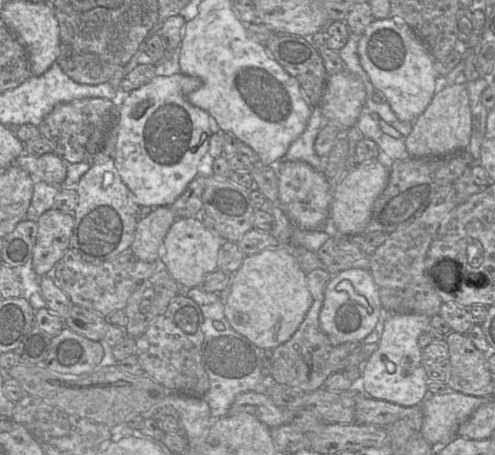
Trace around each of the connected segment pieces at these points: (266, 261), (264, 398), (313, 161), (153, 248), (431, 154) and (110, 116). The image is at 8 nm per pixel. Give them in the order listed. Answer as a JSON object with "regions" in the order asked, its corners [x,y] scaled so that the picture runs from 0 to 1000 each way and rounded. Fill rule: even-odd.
{"regions":[[[[568,538],[495,563],[463,631],[444,646],[471,725],[535,771],[554,769],[592,738],[632,664],[620,600],[598,560]]],[[[501,859],[483,866],[467,895],[463,910],[497,905],[515,914],[545,943],[582,932],[594,905],[558,892],[533,862]]],[[[644,233],[630,235],[618,284],[586,316],[570,352],[612,354],[657,382],[657,349],[636,332],[636,310],[655,273],[657,259]]],[[[343,453],[313,455],[279,488],[263,552],[291,576],[321,574],[329,527],[354,484]]],[[[921,180],[887,191],[863,240],[834,268],[832,290],[820,305],[828,345],[877,347],[935,334],[943,327],[954,290],[954,251],[939,182]]],[[[168,215],[113,231],[85,264],[79,286],[105,319],[107,336],[133,358],[182,356],[206,325],[230,277],[232,224],[212,215]]]]}

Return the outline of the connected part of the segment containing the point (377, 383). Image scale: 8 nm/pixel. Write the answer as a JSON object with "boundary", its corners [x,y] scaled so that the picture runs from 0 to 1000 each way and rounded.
{"boundary":[[[776,686],[776,723],[762,769],[741,791],[731,820],[733,862],[747,875],[778,879],[810,892],[851,890],[859,870],[869,873],[867,837],[853,800],[846,736],[865,723],[871,699],[855,690]]]}

